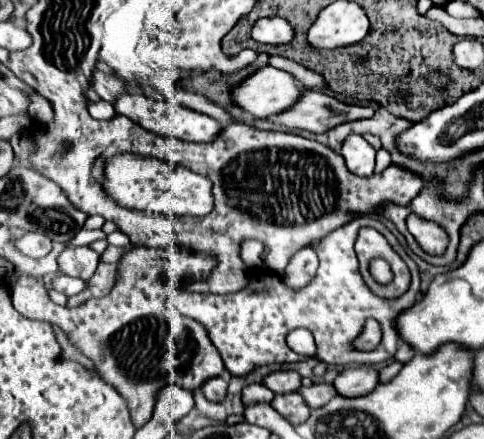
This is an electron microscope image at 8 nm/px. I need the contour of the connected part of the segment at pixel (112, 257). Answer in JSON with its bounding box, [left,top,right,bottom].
[100,244,134,262]

